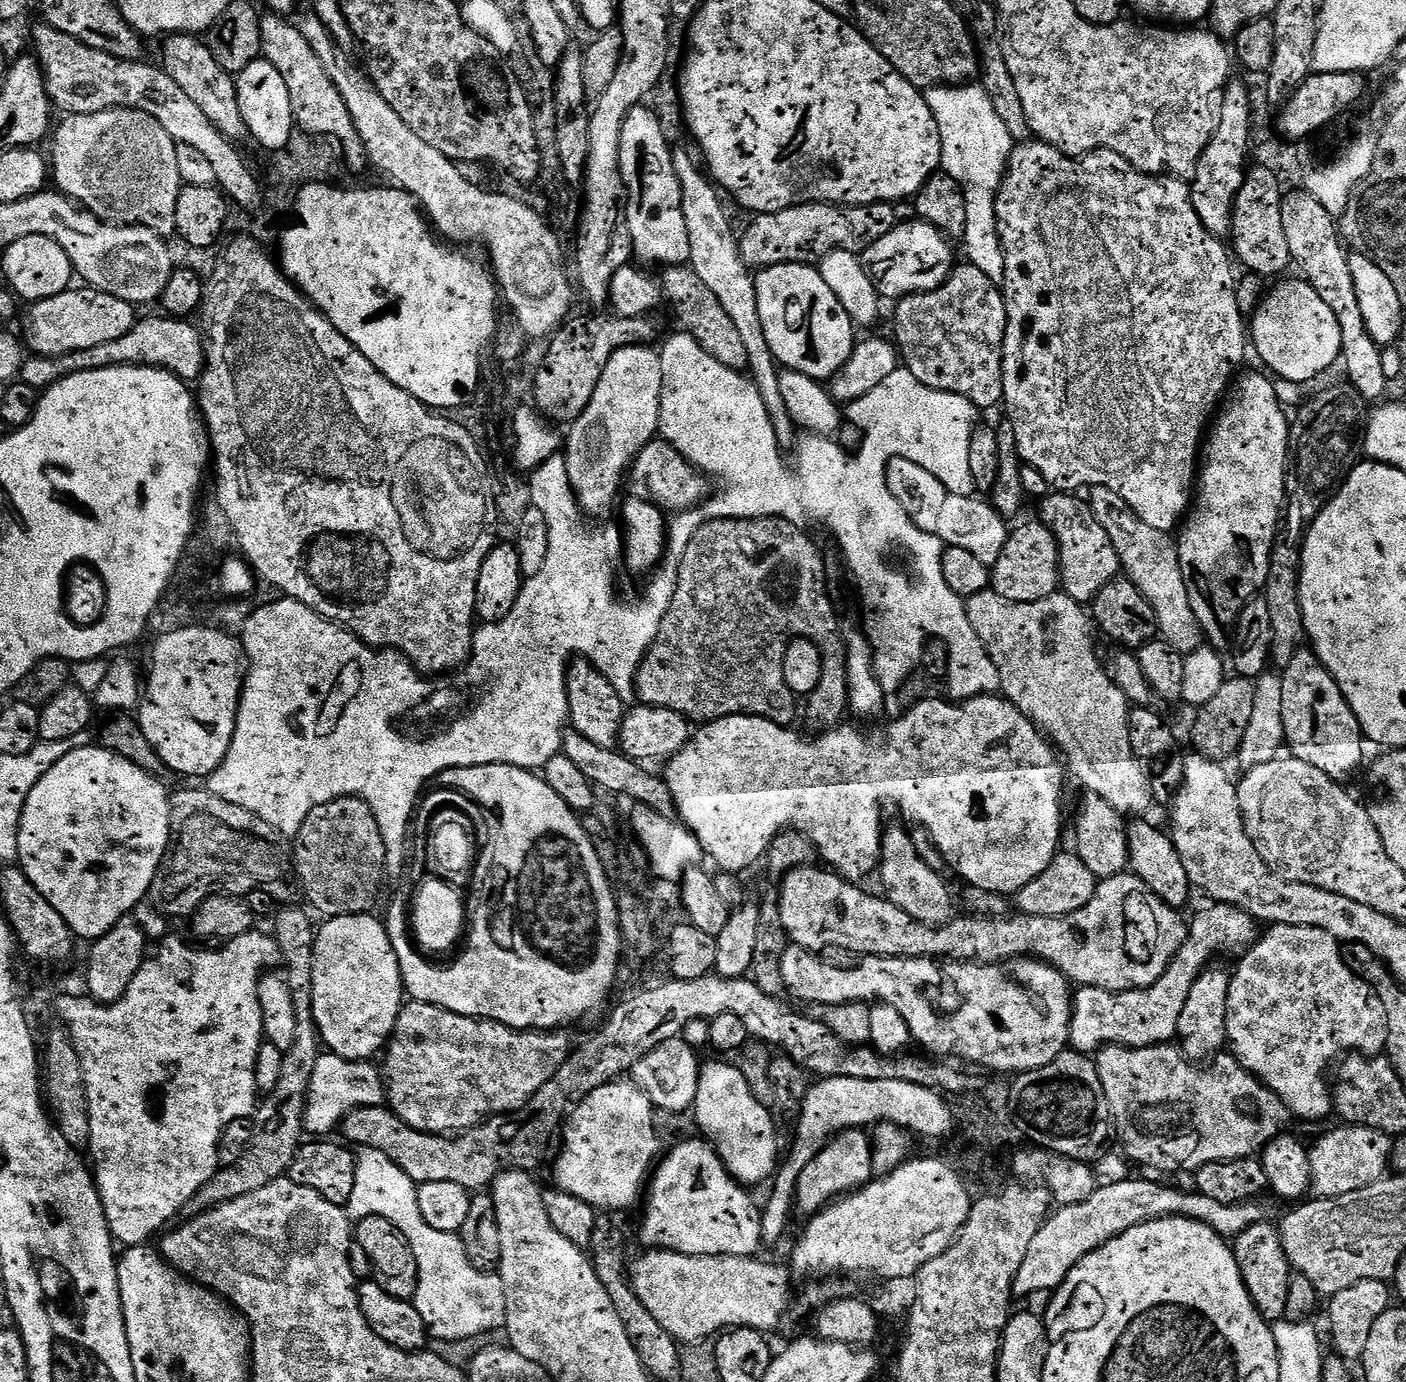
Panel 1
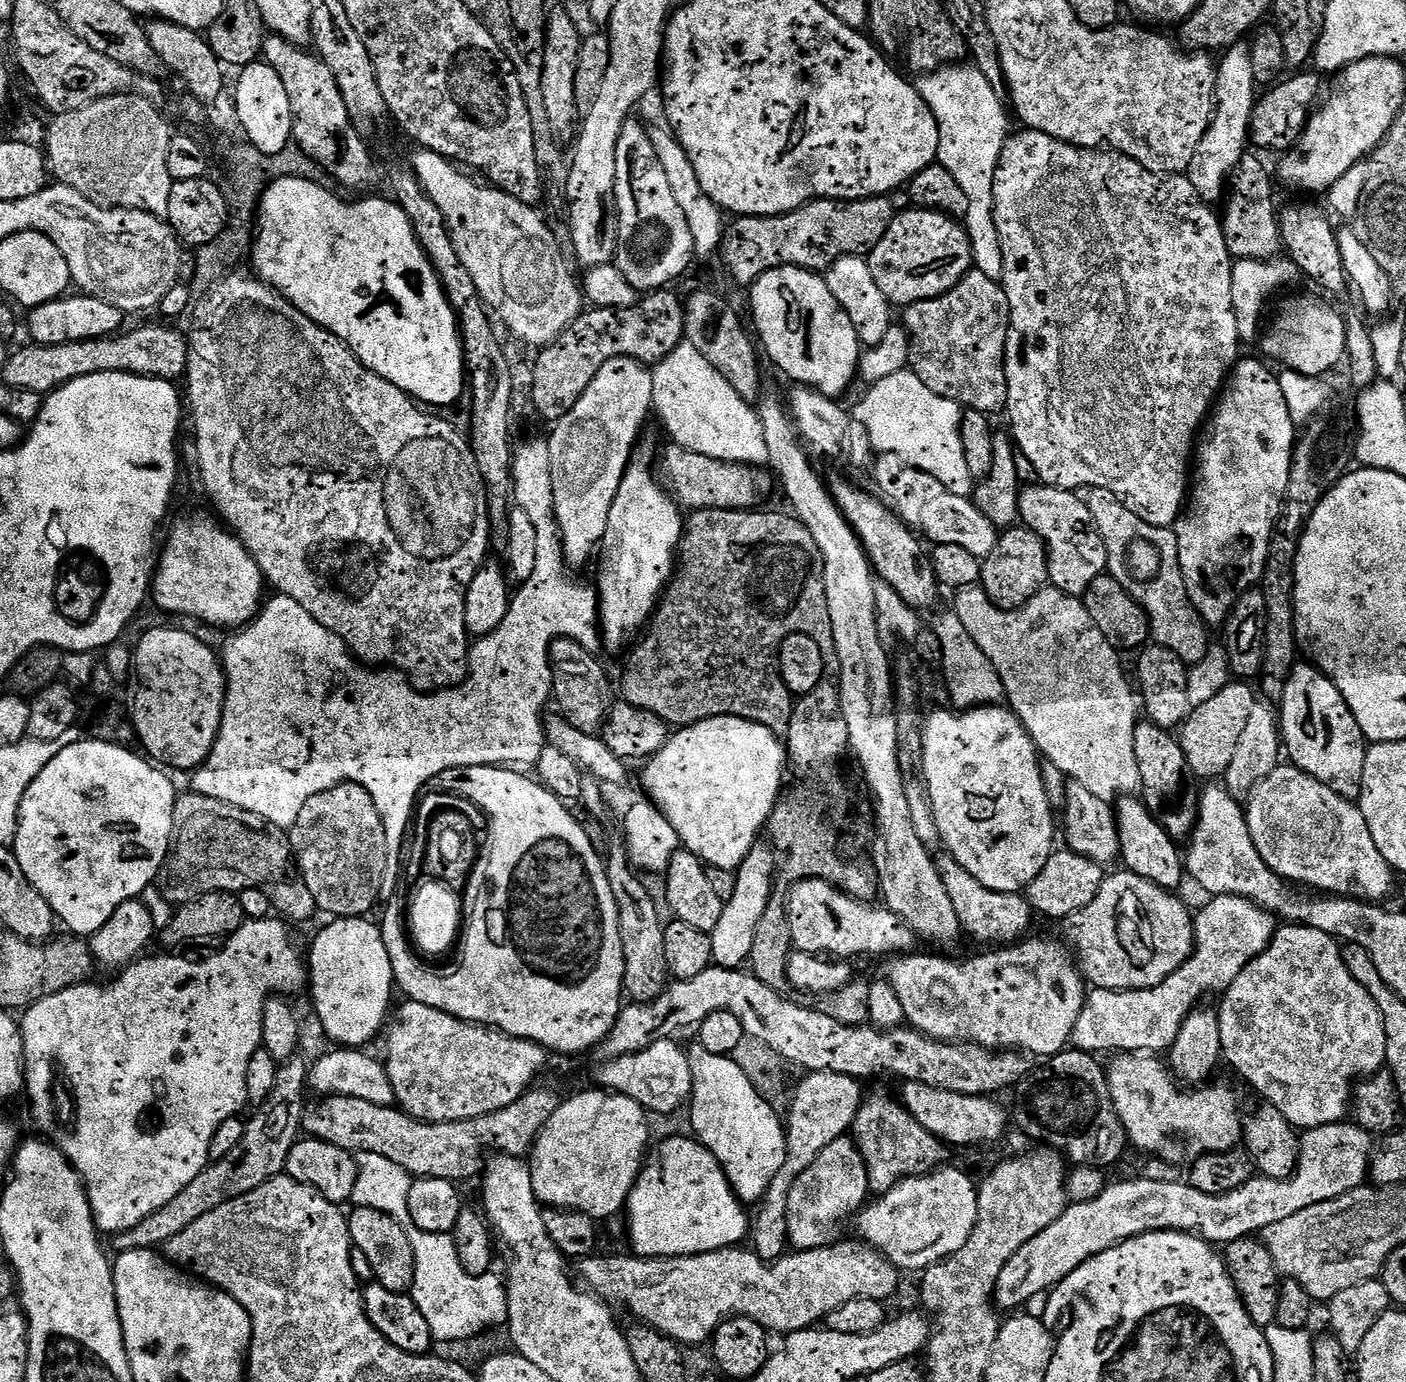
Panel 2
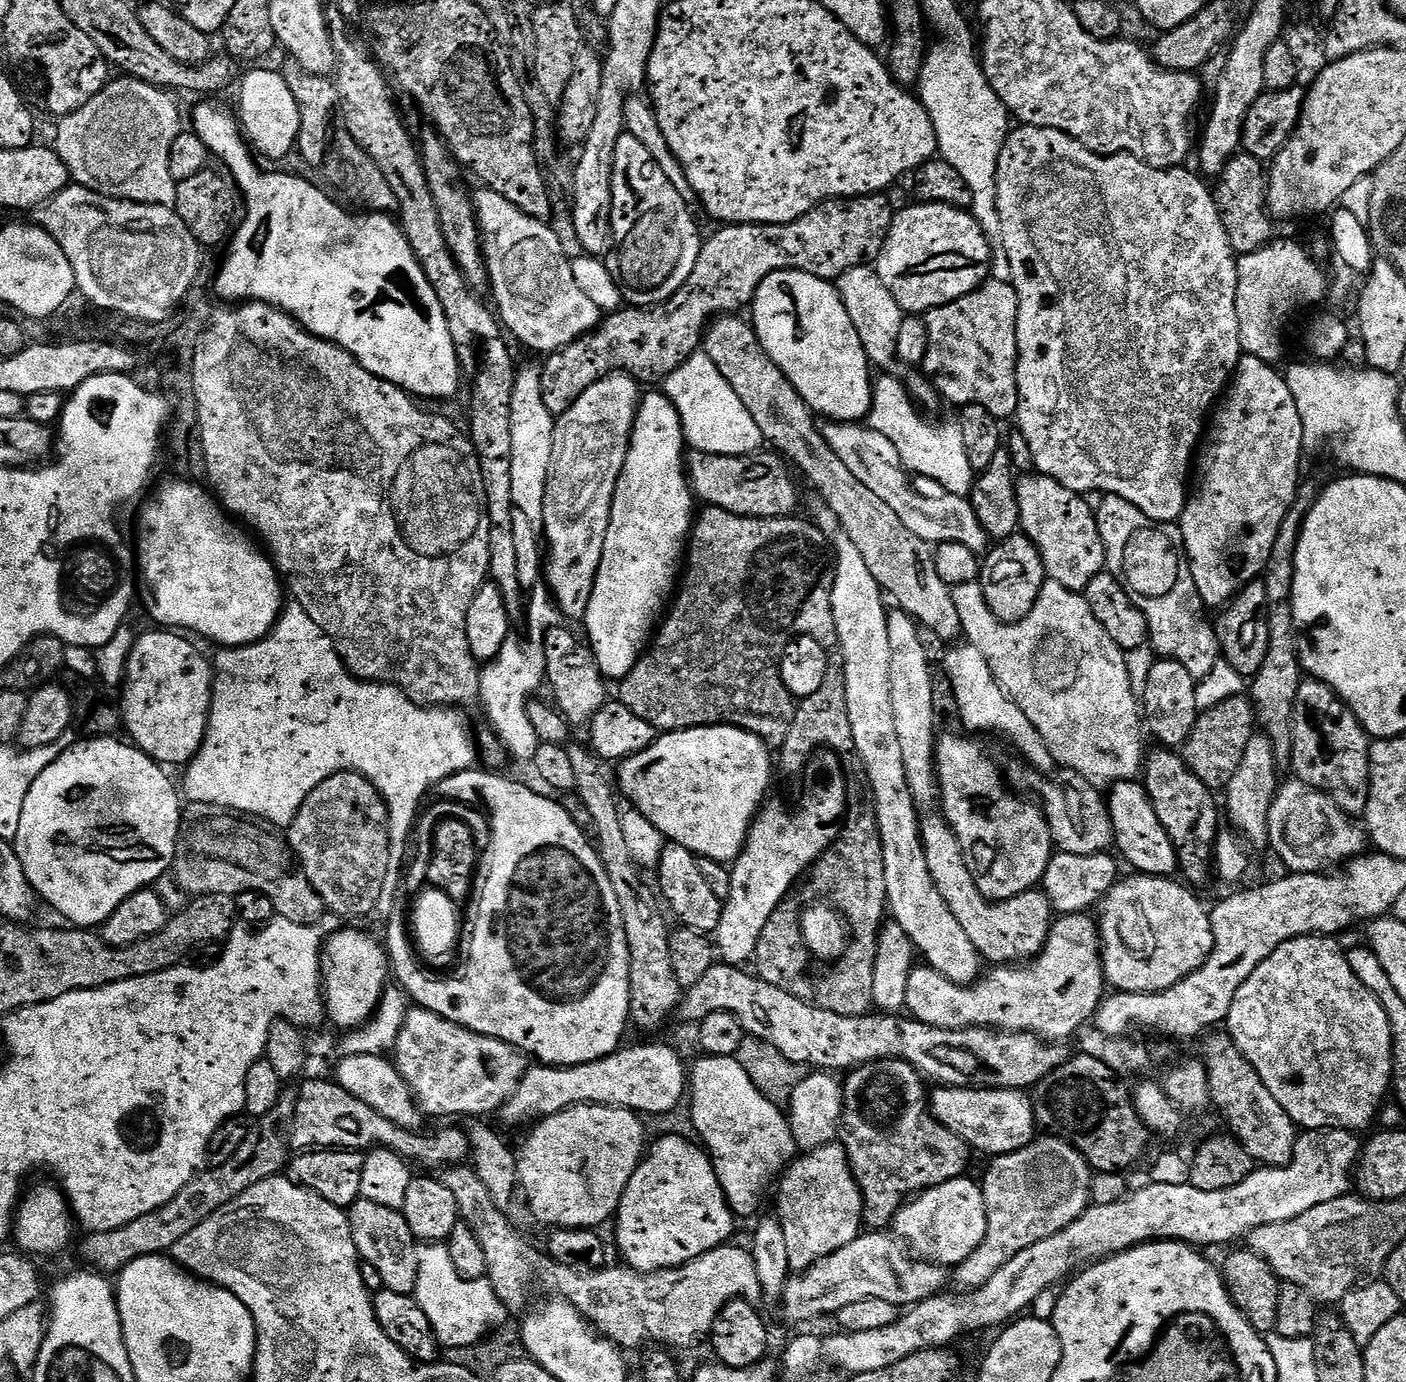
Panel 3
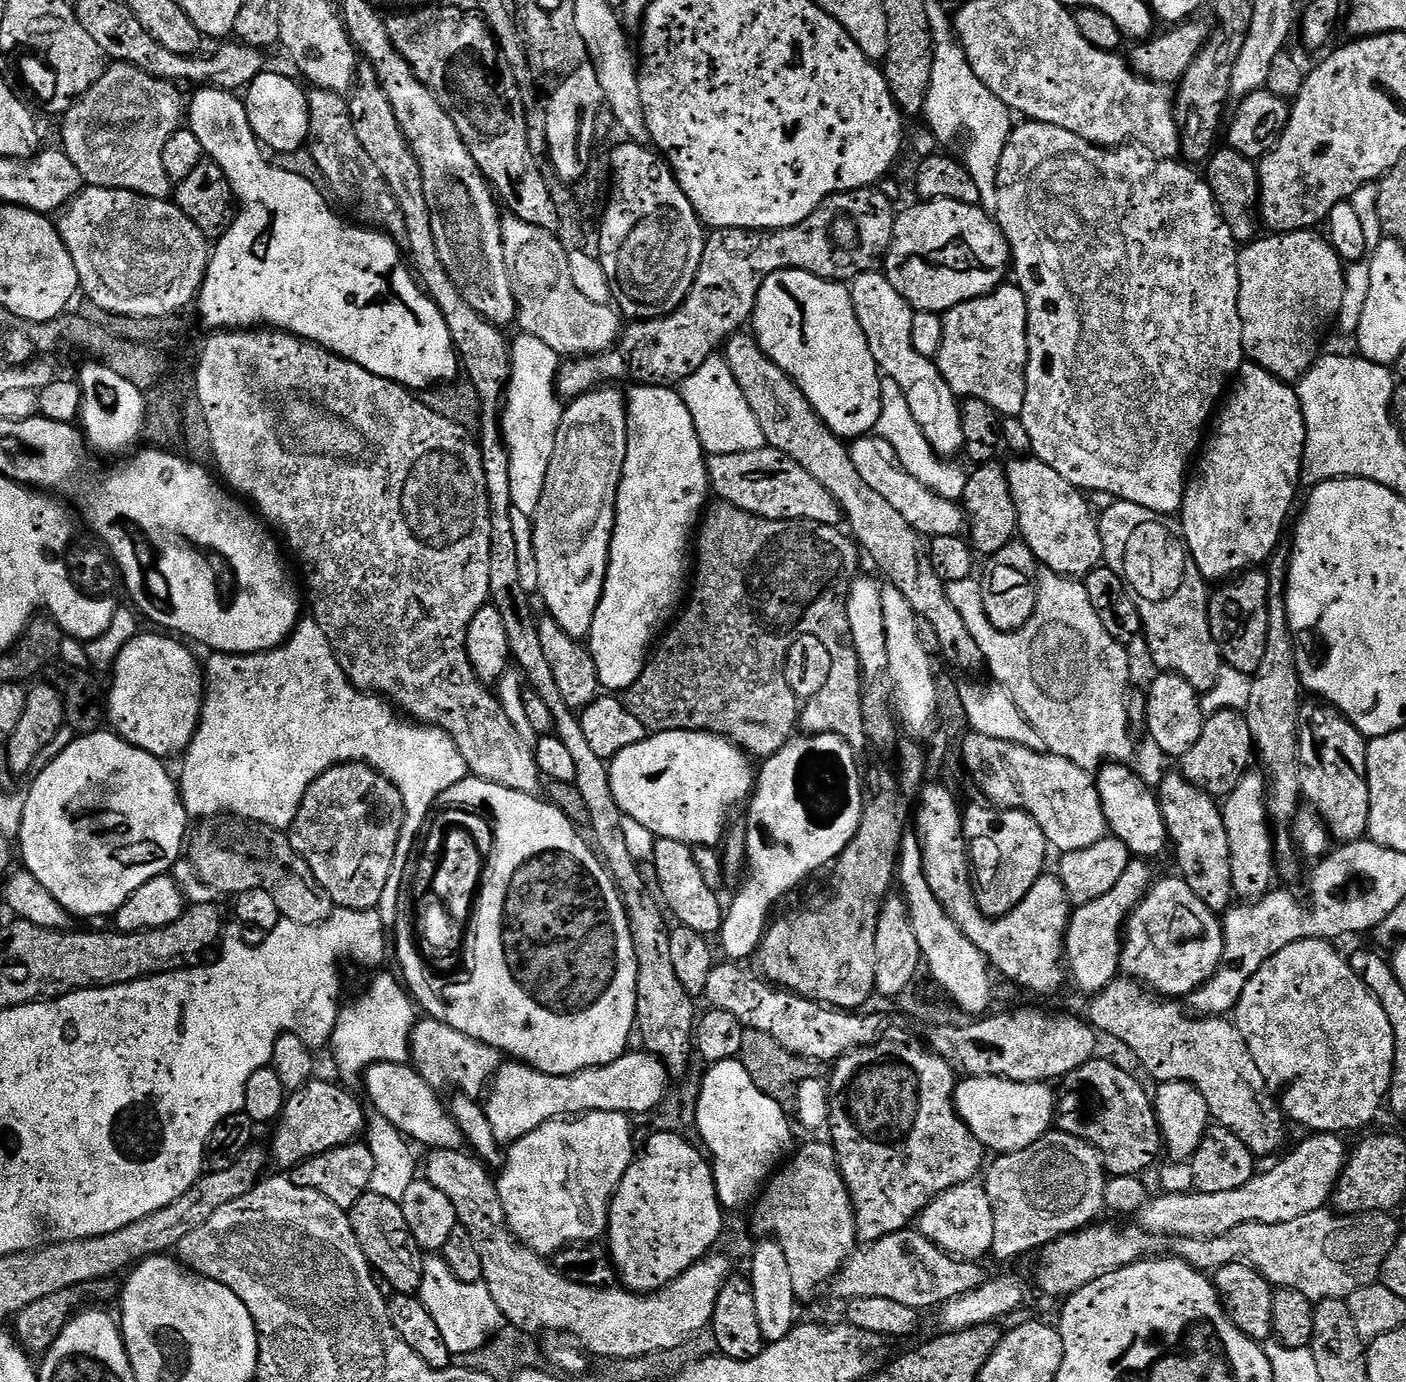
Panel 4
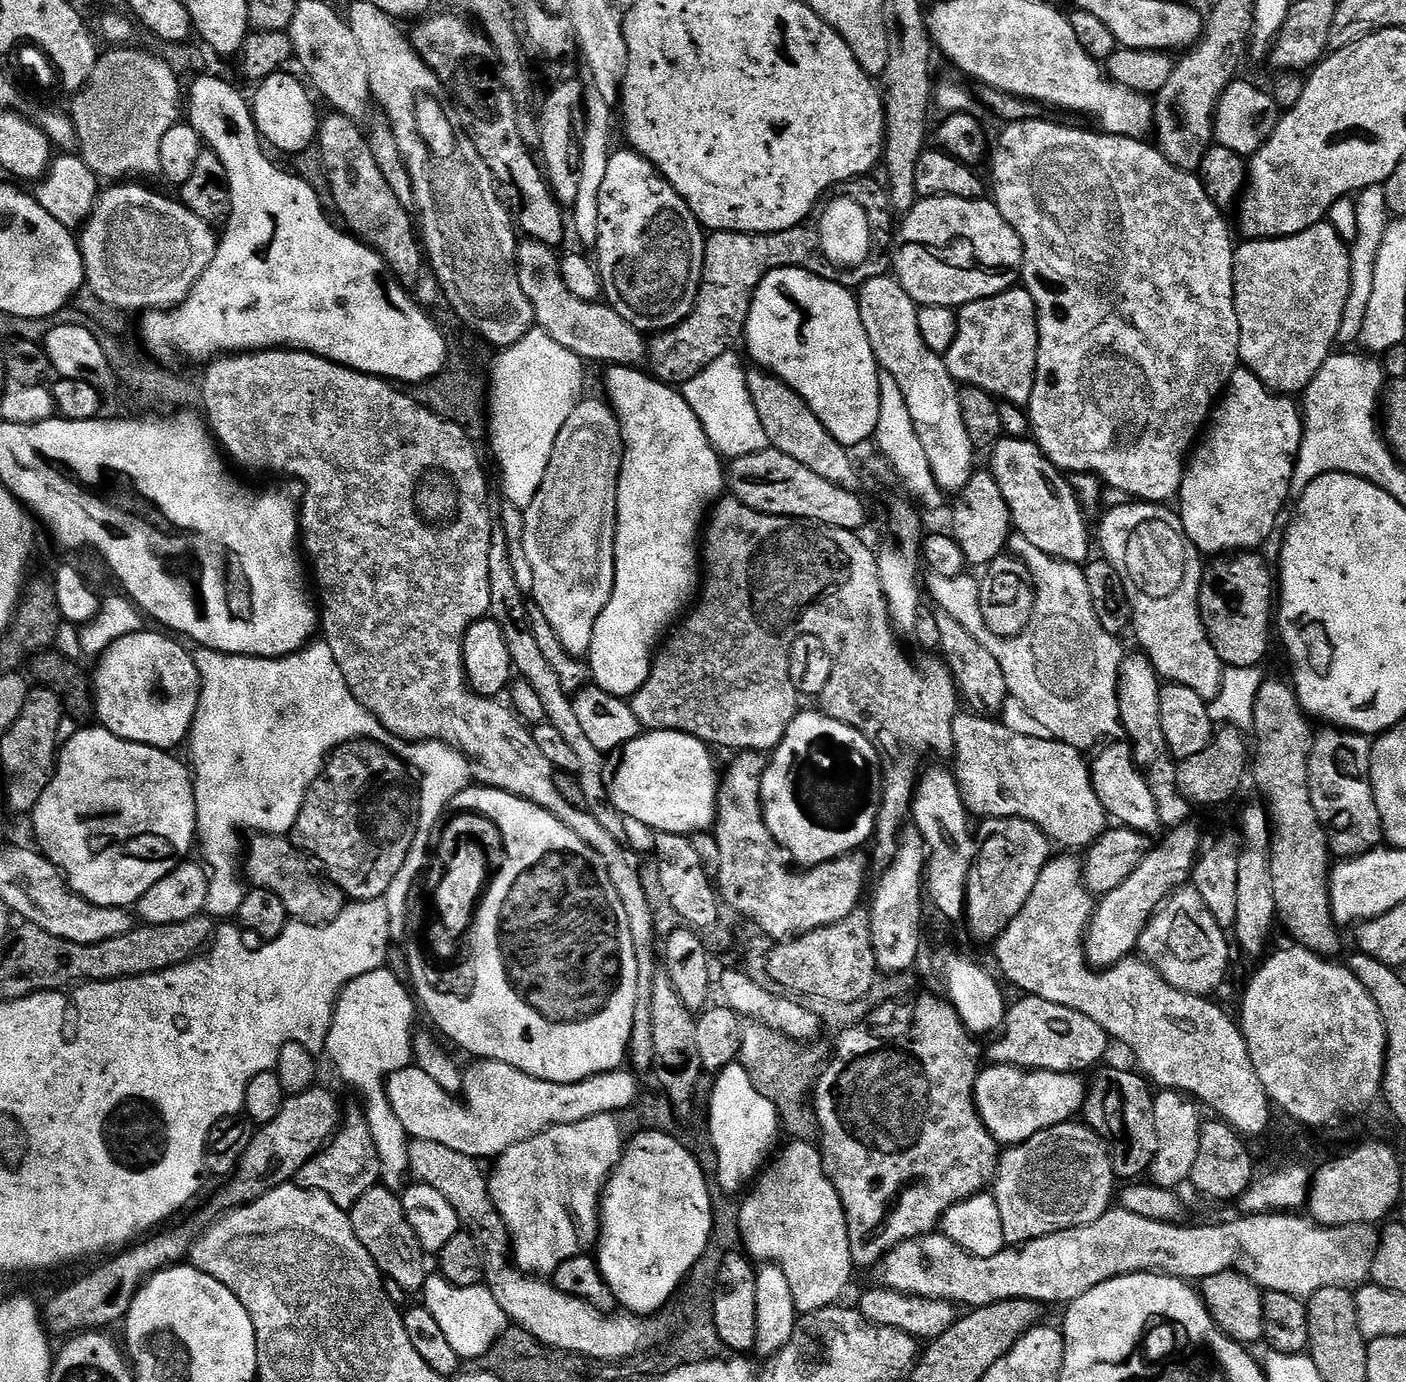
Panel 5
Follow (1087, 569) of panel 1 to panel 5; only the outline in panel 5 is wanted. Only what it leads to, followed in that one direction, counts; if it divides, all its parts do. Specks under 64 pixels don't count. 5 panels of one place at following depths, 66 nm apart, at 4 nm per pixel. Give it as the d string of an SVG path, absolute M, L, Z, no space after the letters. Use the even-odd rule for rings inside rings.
M1004 436L990 449L990 456L992 456L990 471L1010 508L1013 529L1019 536L1026 538L1026 542L1038 546L1042 554L1050 554L1052 559L1064 560L1067 564L1083 565L1093 555L1094 540L1093 537L1092 540L1088 537L1088 524L1084 521L1086 512L1080 507L1080 500L1076 497L1076 491L1073 490L1069 477L1044 457L1044 452L1032 438Z

